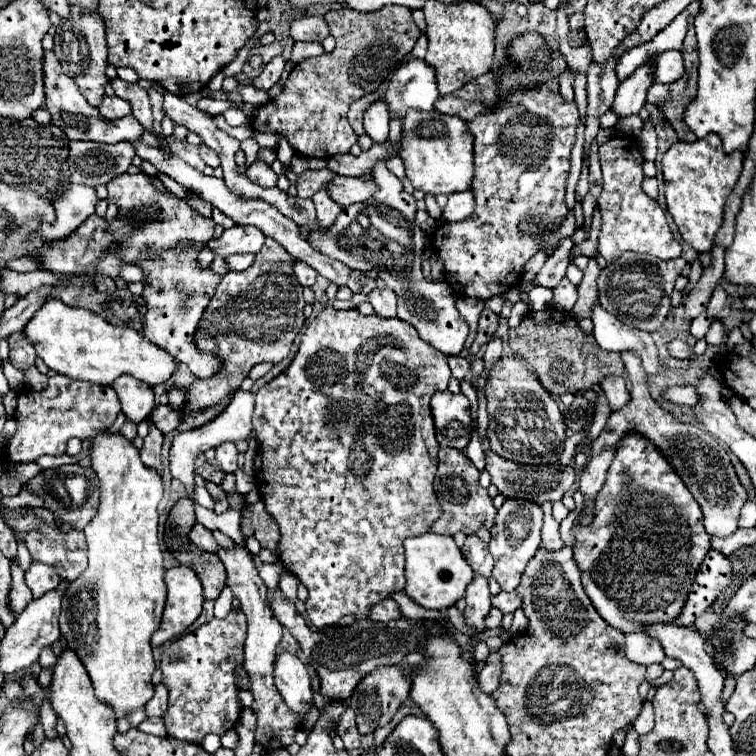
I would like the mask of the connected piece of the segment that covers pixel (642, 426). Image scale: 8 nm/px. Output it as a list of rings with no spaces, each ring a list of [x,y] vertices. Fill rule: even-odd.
[[[622,355],[622,363],[632,379],[632,401],[610,415],[604,431],[600,433],[598,439],[592,441],[592,453],[590,453],[590,461],[586,463],[580,481],[578,481],[578,491],[584,497],[584,505],[582,511],[578,511],[576,515],[576,523],[578,525],[588,525],[594,519],[594,500],[598,495],[598,491],[604,485],[606,479],[606,471],[612,463],[612,455],[616,451],[616,443],[630,431],[640,431],[642,435],[646,435],[662,453],[664,457],[670,461],[670,465],[674,467],[674,471],[682,477],[682,481],[686,483],[686,487],[690,489],[690,493],[694,495],[694,499],[700,503],[702,511],[704,511],[704,527],[706,533],[710,535],[718,535],[718,537],[728,537],[738,529],[738,515],[742,505],[746,503],[746,491],[742,487],[742,483],[736,477],[736,471],[730,463],[728,451],[706,431],[698,429],[696,425],[688,425],[678,421],[672,413],[664,411],[648,393],[648,383],[646,383],[646,371],[640,363],[638,355]]]

